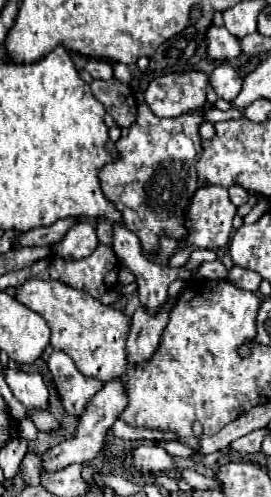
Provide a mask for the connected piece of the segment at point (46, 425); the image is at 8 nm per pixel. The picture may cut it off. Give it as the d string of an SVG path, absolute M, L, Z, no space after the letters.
M45 410L27 412L27 418L31 418L41 432L53 432L53 430L59 428L59 422L53 418L53 414L51 412L45 412Z

